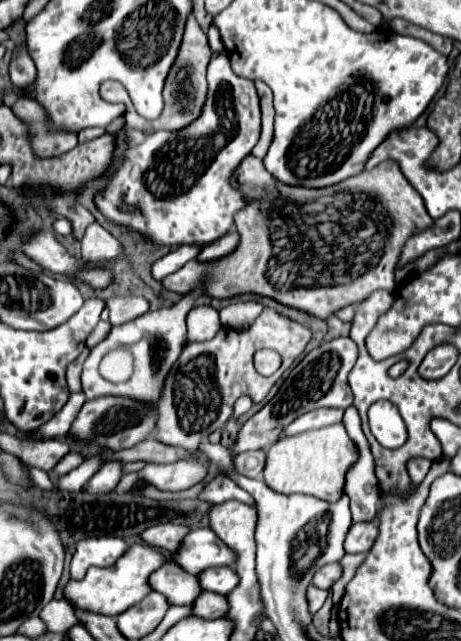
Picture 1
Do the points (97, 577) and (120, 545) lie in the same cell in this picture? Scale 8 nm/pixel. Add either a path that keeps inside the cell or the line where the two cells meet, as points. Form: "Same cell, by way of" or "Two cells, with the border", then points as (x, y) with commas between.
Two cells, with the border (72, 579), (83, 580), (91, 567), (109, 568), (113, 566), (116, 560), (124, 555), (129, 546)

